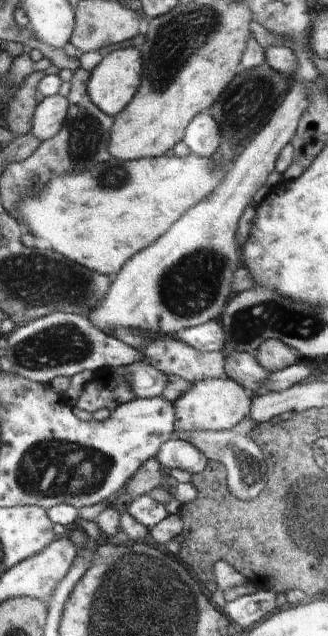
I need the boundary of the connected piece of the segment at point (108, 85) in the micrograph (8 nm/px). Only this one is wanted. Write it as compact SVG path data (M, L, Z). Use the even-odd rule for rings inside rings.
M137 48L116 49L100 60L91 71L87 92L90 98L104 113L113 118L124 111L135 97L142 81L143 58Z

